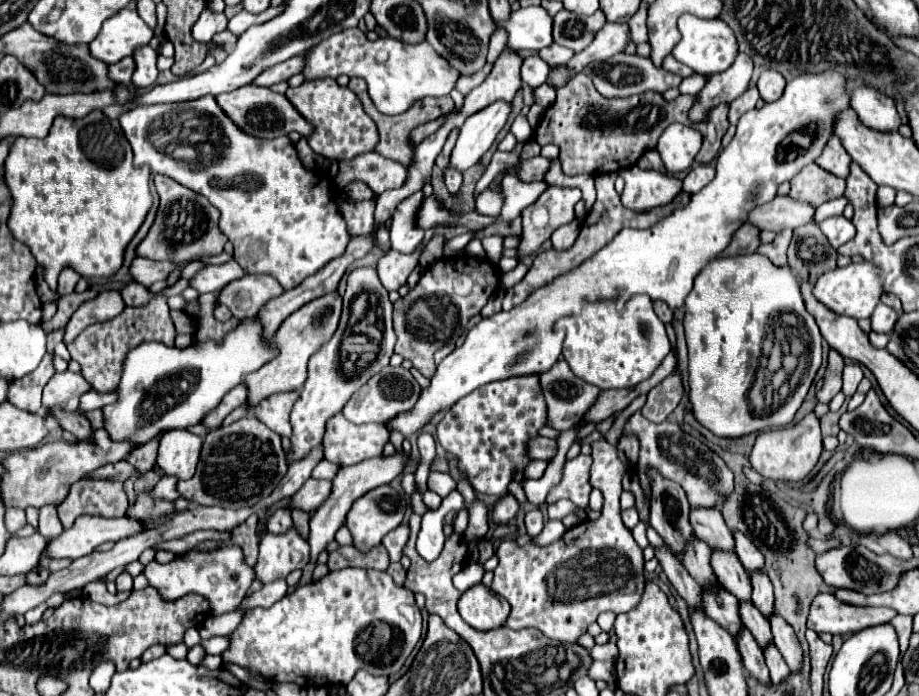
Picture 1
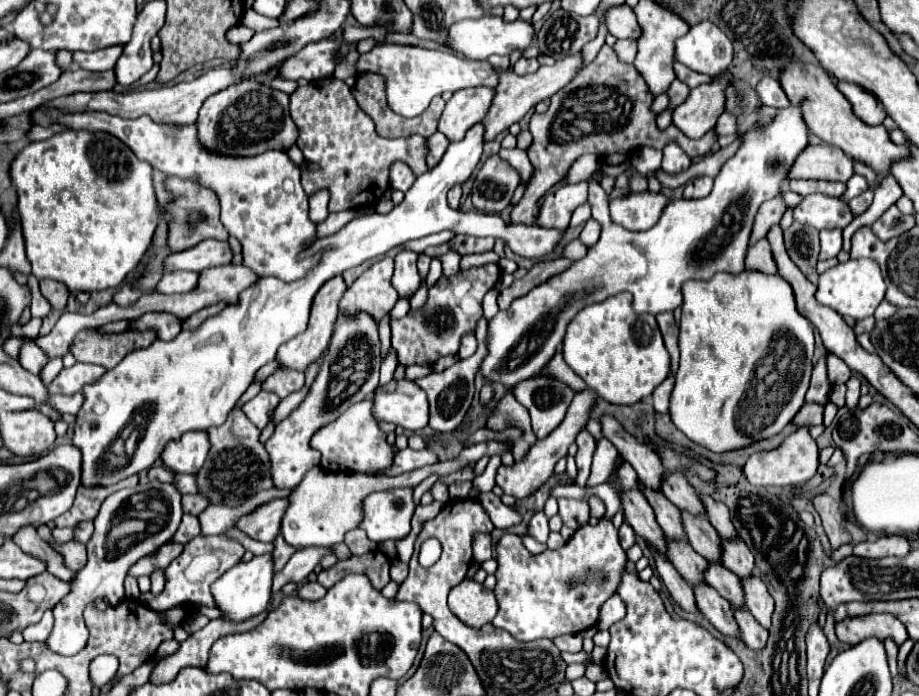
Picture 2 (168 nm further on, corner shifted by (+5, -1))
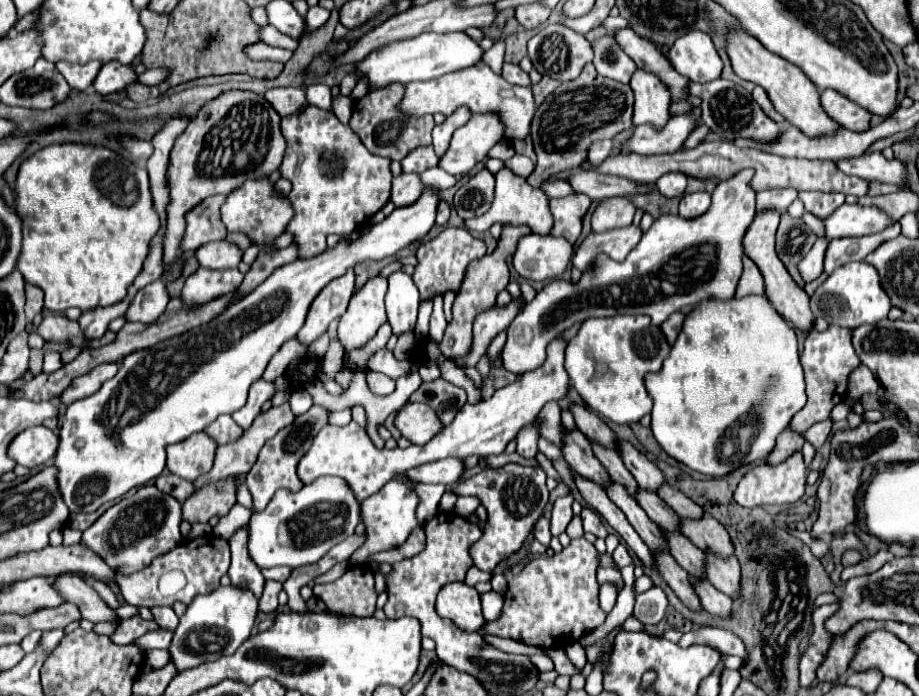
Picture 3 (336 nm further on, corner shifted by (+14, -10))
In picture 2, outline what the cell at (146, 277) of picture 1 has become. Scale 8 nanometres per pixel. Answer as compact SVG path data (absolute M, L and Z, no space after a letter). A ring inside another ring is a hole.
M207 239L199 243L193 249L181 251L181 253L171 253L163 261L163 273L171 273L177 269L187 269L187 271L203 271L219 265L227 265L231 261L231 249L229 243L221 243L215 239Z

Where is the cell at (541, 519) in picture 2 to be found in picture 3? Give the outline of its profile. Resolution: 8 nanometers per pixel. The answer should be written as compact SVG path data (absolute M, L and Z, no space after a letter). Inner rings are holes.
M542 516L542 518L538 520L538 524L536 524L536 528L534 528L534 538L536 538L538 542L542 542L544 546L550 544L552 534L550 534L550 520L548 520L548 518Z

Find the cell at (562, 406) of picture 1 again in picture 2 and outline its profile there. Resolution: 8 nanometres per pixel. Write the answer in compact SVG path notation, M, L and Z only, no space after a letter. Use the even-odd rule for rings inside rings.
M537 375L513 387L515 399L529 409L531 427L539 439L547 437L565 417L569 403L575 397L571 387L549 375Z

